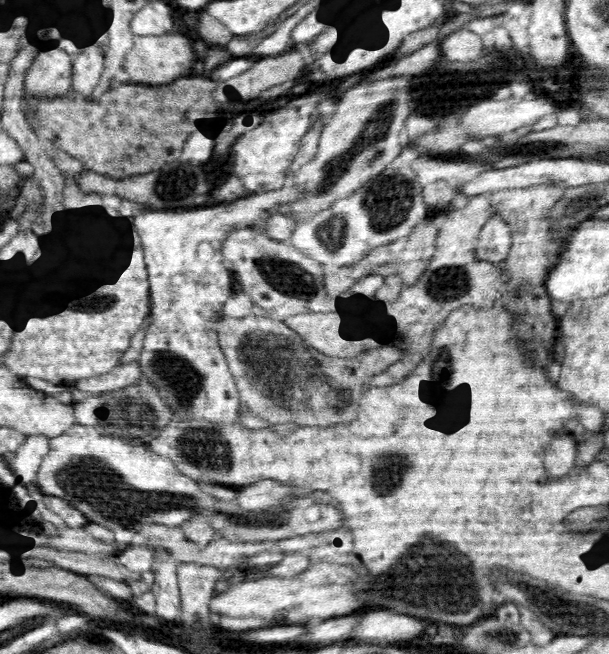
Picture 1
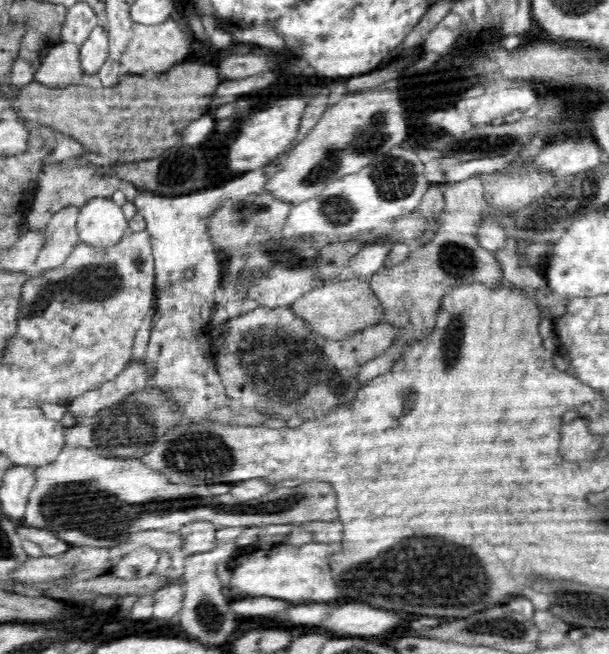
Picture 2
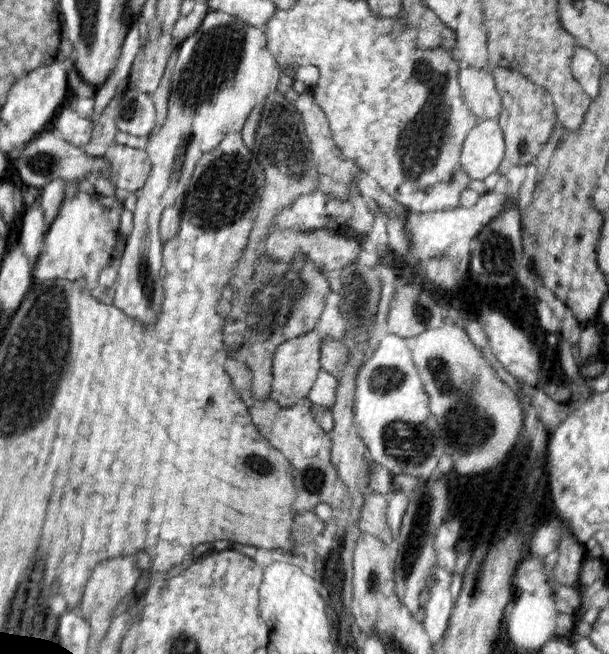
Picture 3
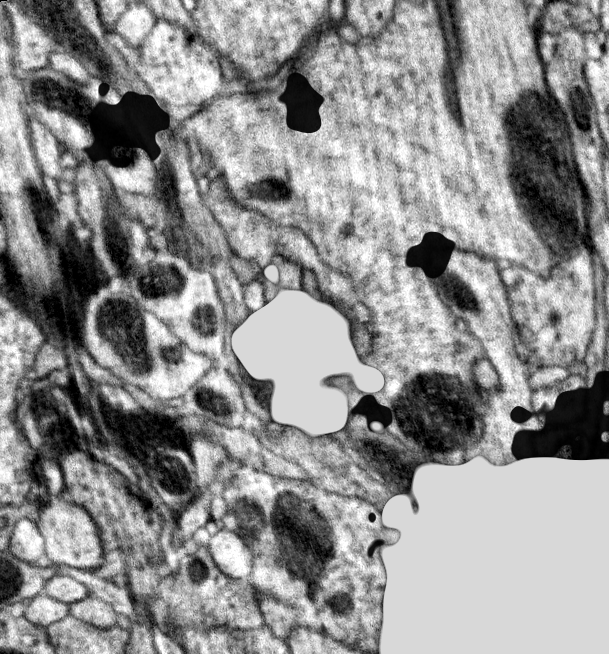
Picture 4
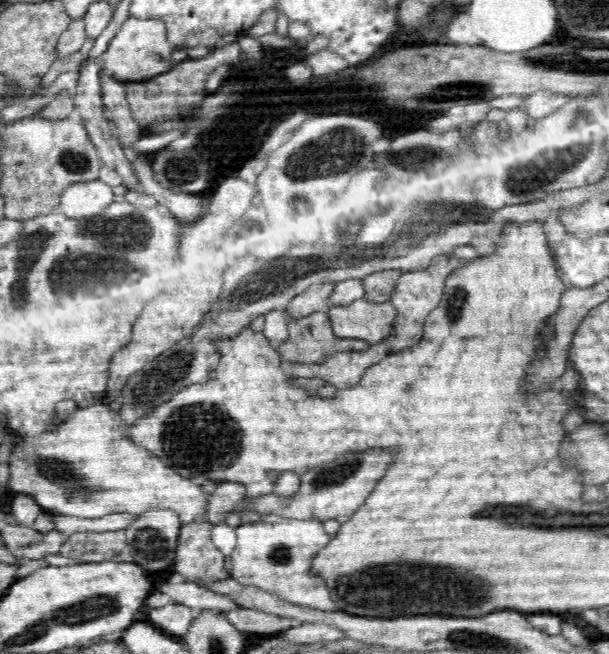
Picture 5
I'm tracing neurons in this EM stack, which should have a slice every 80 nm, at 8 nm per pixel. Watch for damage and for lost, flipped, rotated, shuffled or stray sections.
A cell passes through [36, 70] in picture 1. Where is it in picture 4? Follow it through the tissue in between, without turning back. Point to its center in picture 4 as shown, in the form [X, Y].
[90, 609]

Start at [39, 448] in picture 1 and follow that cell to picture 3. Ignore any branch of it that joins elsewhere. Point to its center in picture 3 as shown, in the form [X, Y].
[246, 4]

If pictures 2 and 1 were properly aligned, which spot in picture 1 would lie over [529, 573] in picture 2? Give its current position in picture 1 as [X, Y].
[520, 582]

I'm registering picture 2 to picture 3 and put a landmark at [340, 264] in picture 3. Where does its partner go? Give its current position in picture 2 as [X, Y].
[227, 314]

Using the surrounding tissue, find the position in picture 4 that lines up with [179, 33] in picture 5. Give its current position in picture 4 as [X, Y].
[44, 501]

